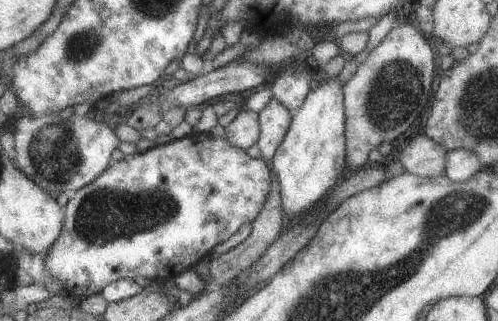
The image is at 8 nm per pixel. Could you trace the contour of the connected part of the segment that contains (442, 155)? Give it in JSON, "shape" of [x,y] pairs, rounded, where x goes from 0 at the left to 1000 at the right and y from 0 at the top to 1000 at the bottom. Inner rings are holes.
{"shape":[[[853,417],[831,427],[799,495],[819,539],[876,555],[898,542],[900,474],[892,449]]]}

